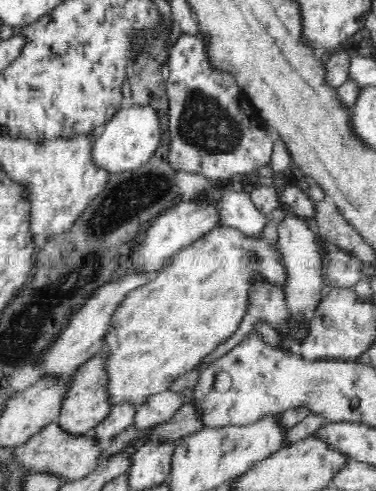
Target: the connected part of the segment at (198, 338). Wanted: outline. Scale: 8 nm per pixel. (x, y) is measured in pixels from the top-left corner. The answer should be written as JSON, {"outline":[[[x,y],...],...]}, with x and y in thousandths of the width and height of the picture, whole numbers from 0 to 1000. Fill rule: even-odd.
{"outline":[[[585,458],[508,501],[479,509],[402,572],[340,599],[330,619],[306,642],[306,664],[282,680],[282,705],[266,719],[287,715],[282,756],[293,764],[287,796],[298,827],[324,817],[378,823],[388,809],[444,796],[463,774],[527,745],[553,721],[585,701],[617,692],[628,672],[657,648],[665,591],[676,574],[710,574],[739,587],[761,587],[766,548],[755,540],[745,497],[707,493],[689,481],[662,481],[628,464]]]}

